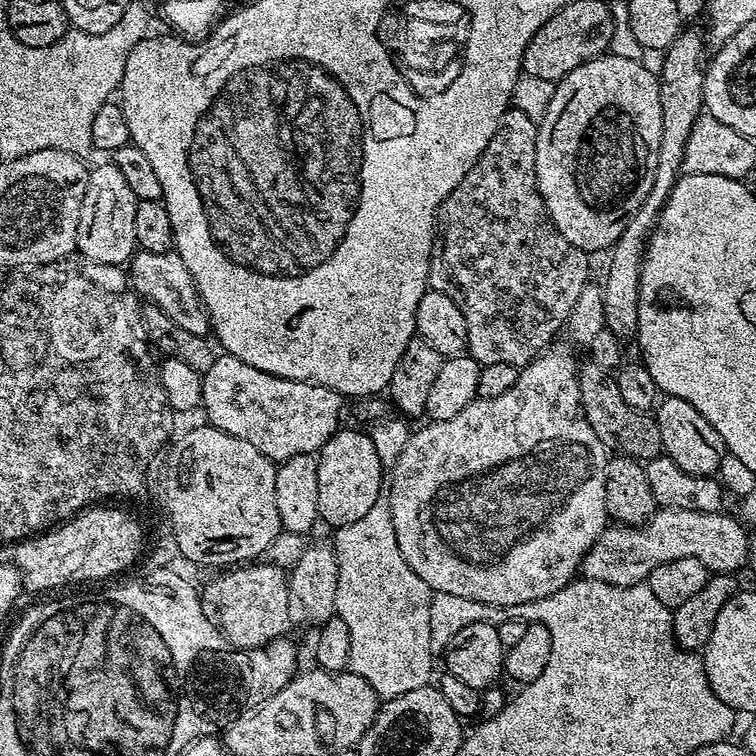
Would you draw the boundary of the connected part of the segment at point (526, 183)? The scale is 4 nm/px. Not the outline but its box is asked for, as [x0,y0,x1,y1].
[428,107,590,369]

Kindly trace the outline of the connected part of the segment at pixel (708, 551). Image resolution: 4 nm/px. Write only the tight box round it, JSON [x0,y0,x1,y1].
[582,508,750,586]

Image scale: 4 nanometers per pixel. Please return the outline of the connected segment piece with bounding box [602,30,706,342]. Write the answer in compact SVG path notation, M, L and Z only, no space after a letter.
M681 31L679 38L663 53L664 65L658 68L660 97L662 98L662 146L658 150L658 170L646 202L638 206L638 214L622 230L622 238L612 245L608 260L608 277L602 280L604 289L604 326L621 342L635 341L640 328L640 271L644 265L644 249L648 247L648 237L660 221L660 212L672 195L672 187L682 175L684 167L684 143L691 128L701 116L704 108L704 69L706 67L706 40L696 32Z

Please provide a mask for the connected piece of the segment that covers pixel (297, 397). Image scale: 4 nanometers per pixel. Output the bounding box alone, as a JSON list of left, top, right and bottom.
[202,354,346,462]

